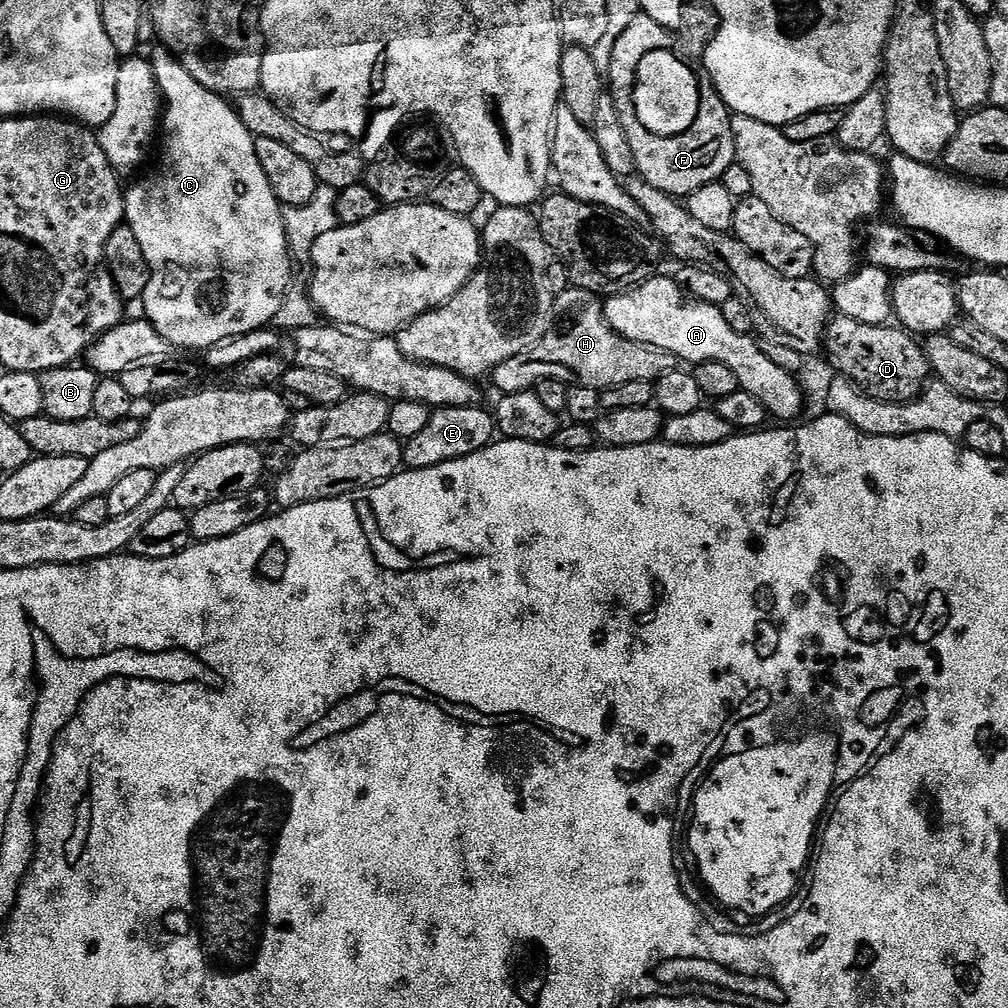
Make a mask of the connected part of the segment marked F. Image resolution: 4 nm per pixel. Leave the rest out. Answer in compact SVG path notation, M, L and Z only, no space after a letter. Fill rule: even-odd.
M716 88L713 92L704 92L704 104L700 110L702 112L696 126L686 126L684 130L678 130L678 134L670 134L670 138L650 138L636 120L622 120L626 138L630 138L630 147L634 150L639 179L677 198L687 198L694 190L719 181L721 174L736 158L732 116Z

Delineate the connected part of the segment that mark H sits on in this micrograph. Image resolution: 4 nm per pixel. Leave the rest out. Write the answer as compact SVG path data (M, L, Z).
M569 286L566 291L556 296L556 316L558 319L552 331L545 334L540 344L536 344L529 352L523 352L502 362L492 371L490 381L492 380L493 386L497 388L497 393L526 392L535 389L536 384L542 382L542 378L558 378L569 386L581 384L603 390L622 386L622 382L638 382L639 380L655 382L678 367L674 354L666 350L658 350L658 346L640 344L637 340L627 340L622 334L615 332L604 317L604 300L595 292Z

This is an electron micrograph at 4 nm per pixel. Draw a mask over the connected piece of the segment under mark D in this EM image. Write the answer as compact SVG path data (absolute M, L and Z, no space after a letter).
M837 315L826 328L826 352L827 348L828 360L839 375L853 380L874 398L891 404L907 404L915 400L930 380L923 343L899 326L870 326Z

